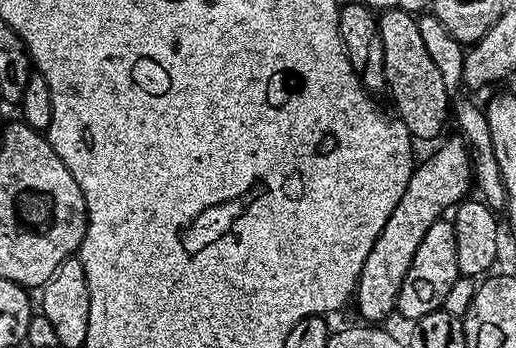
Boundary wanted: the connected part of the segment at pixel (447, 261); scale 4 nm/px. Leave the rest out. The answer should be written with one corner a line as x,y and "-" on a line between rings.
442,218
433,223
431,230
427,230
423,242
419,242
419,250
415,250
415,258
411,258
407,278
403,278
403,286
399,286
396,315
406,316
409,322
416,322
427,314
442,311
447,290
455,286
458,275
453,221

